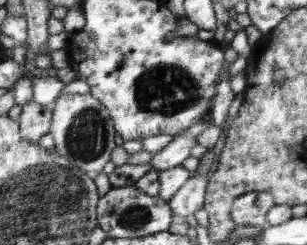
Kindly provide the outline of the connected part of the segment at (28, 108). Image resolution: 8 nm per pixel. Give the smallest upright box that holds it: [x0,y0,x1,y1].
[18,98,52,144]

